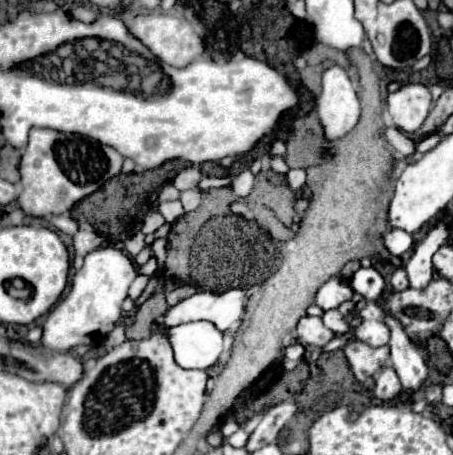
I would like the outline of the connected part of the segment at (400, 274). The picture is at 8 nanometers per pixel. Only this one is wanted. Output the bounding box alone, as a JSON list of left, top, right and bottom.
[390,268,408,292]

